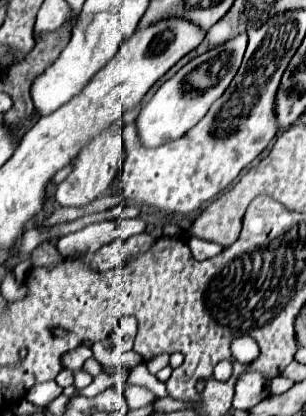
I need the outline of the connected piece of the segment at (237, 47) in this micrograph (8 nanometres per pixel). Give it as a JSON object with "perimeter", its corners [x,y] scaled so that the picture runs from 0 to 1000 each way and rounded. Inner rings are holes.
{"perimeter":[[[781,79],[755,99],[709,108],[676,127],[624,142],[585,175],[546,190],[448,281],[448,320],[461,344],[474,353],[520,353],[546,339],[598,329],[631,300],[644,300],[670,281],[696,243],[709,243],[761,195],[788,156],[801,113],[807,113],[807,79]],[[663,156],[670,156],[670,175],[663,175]]]}

